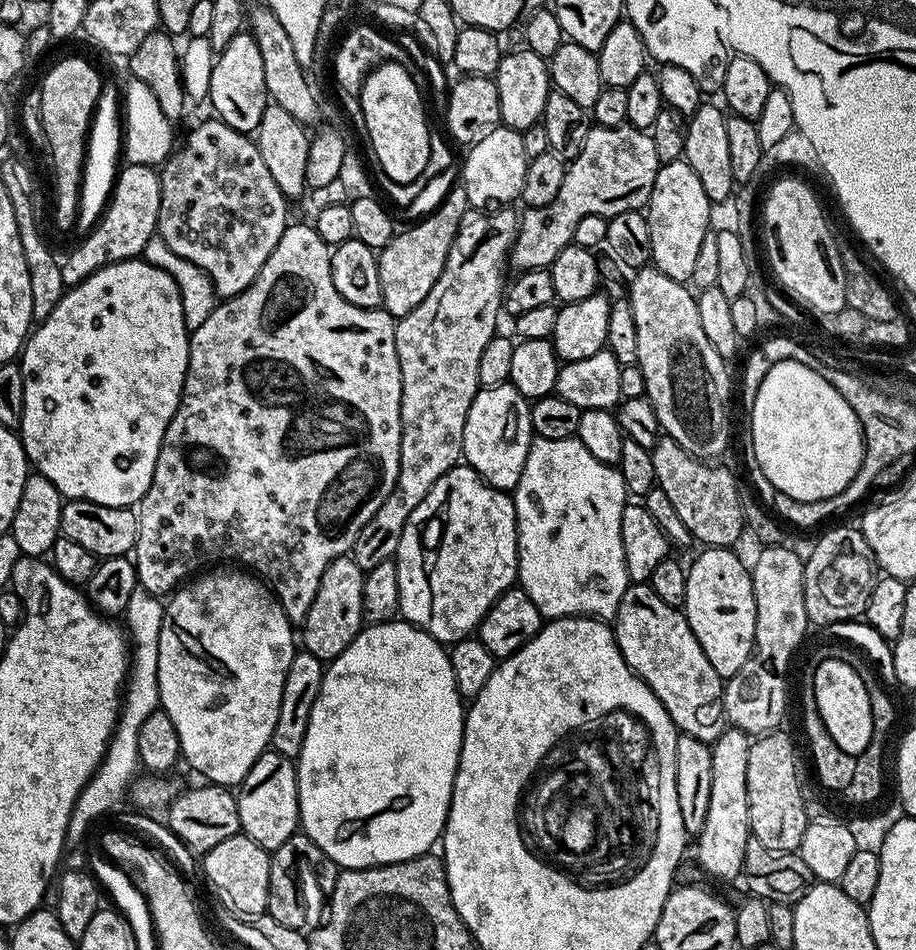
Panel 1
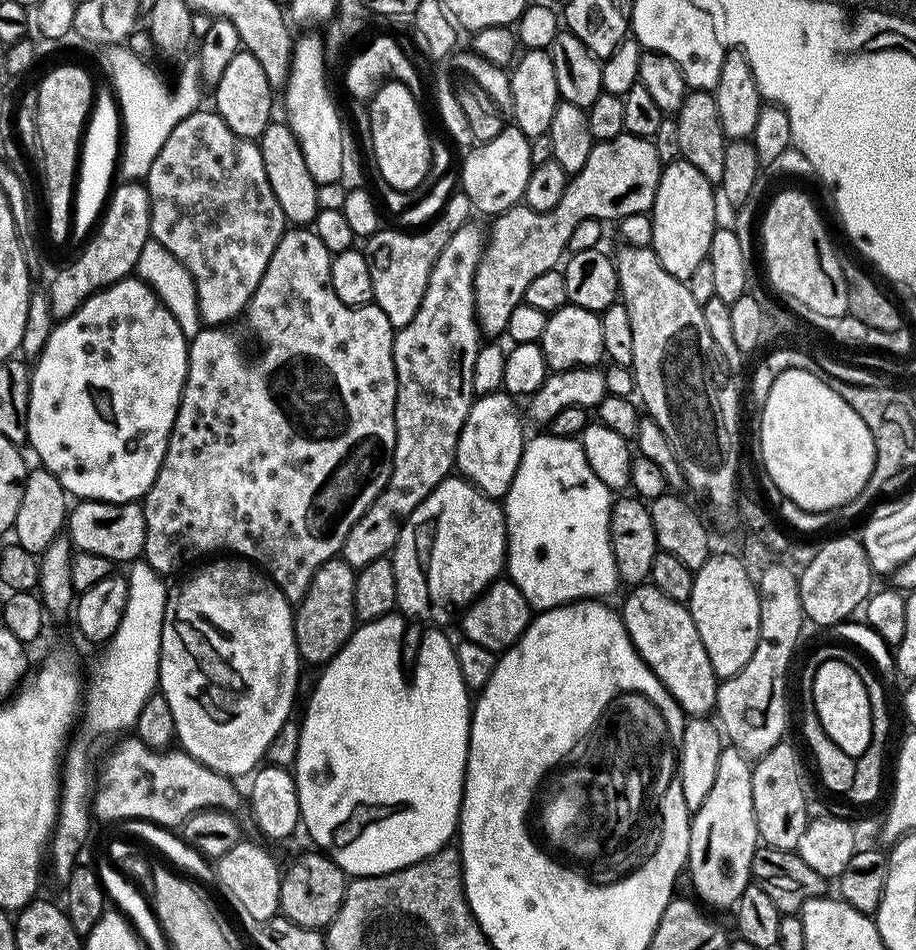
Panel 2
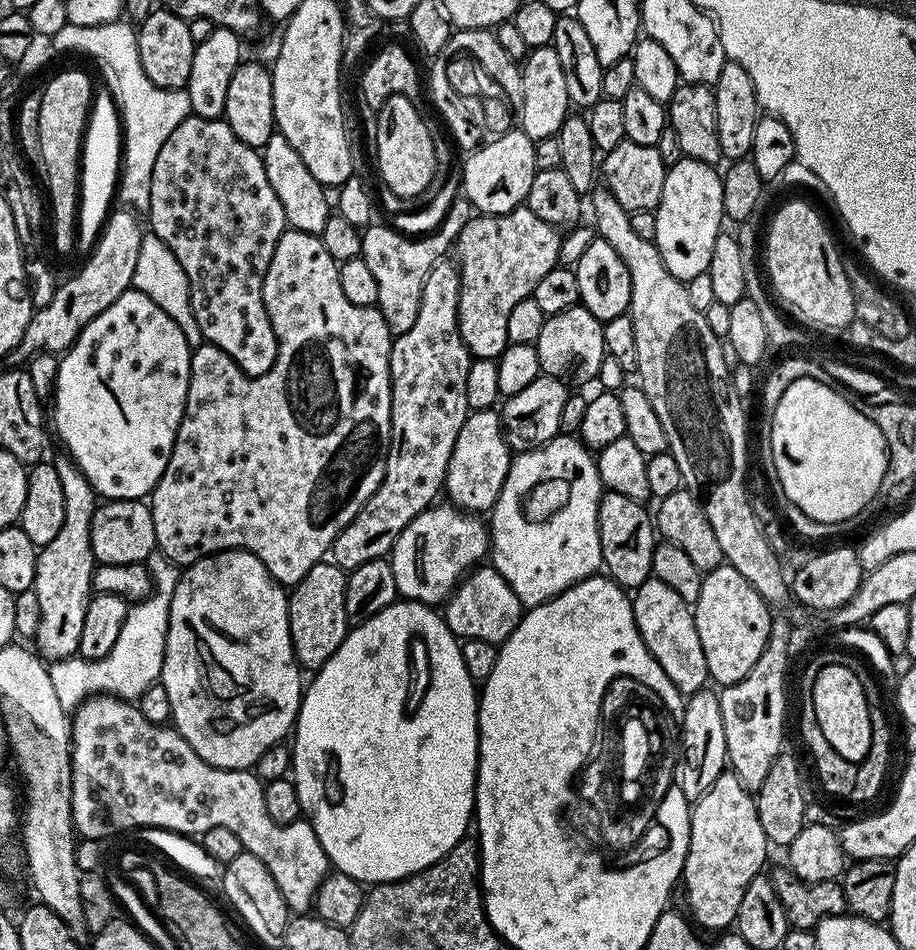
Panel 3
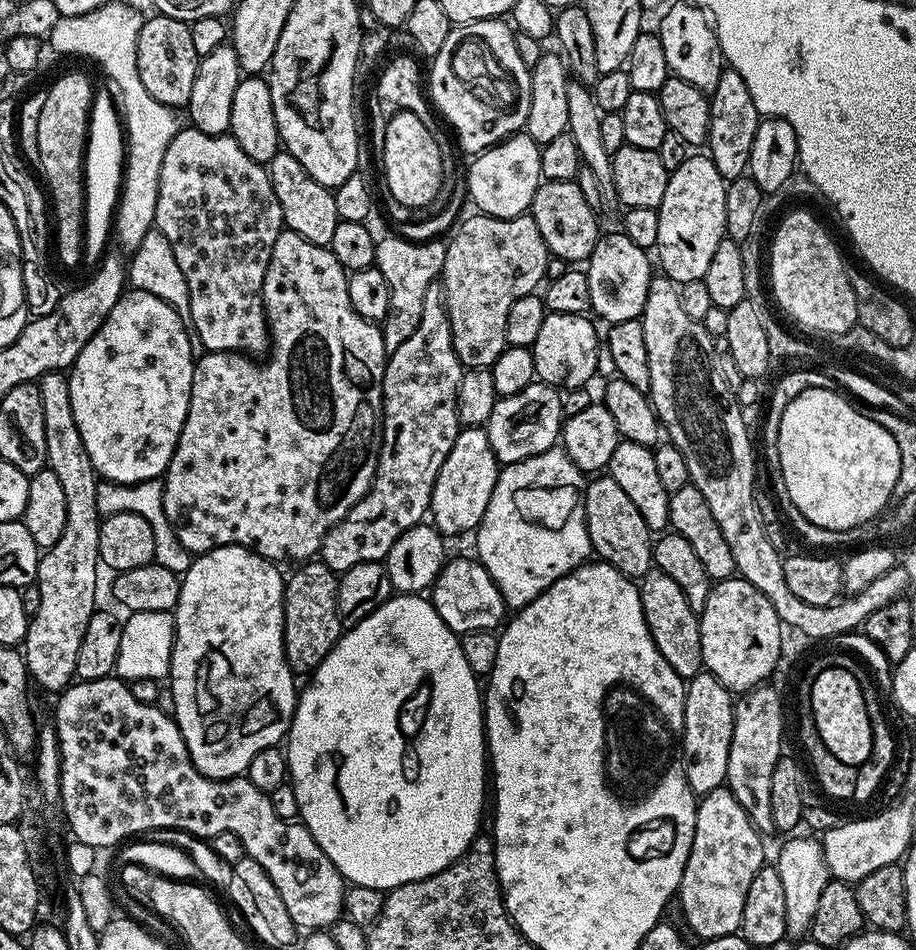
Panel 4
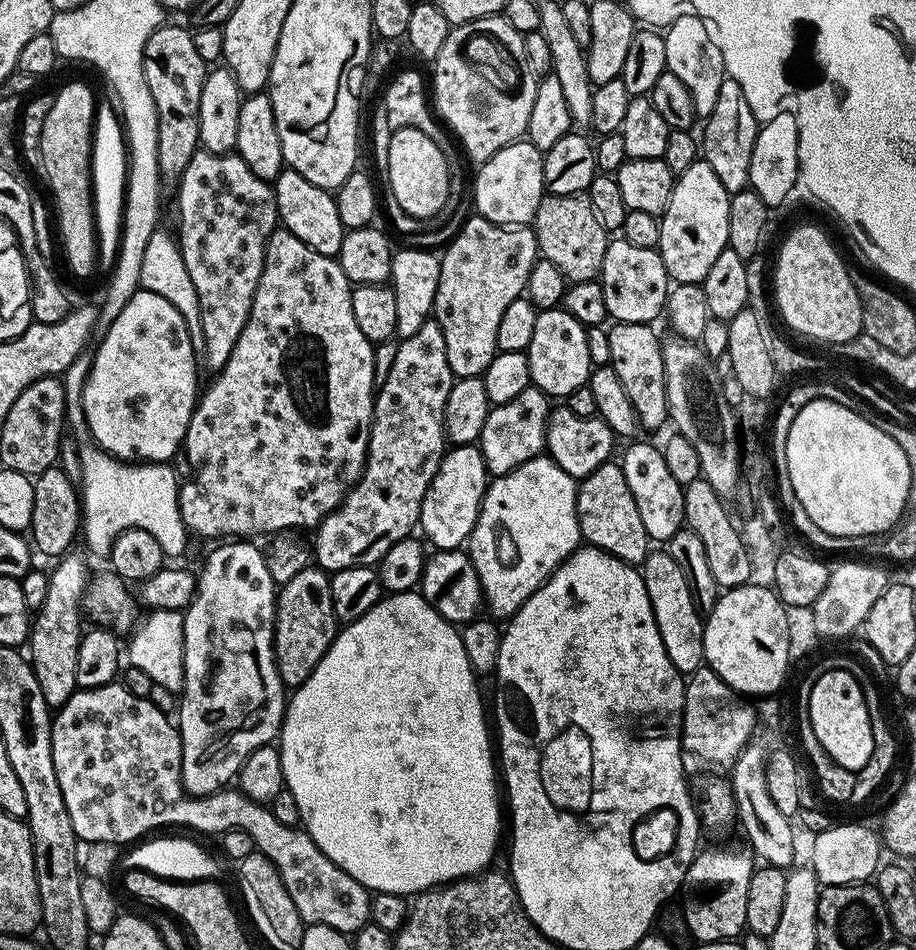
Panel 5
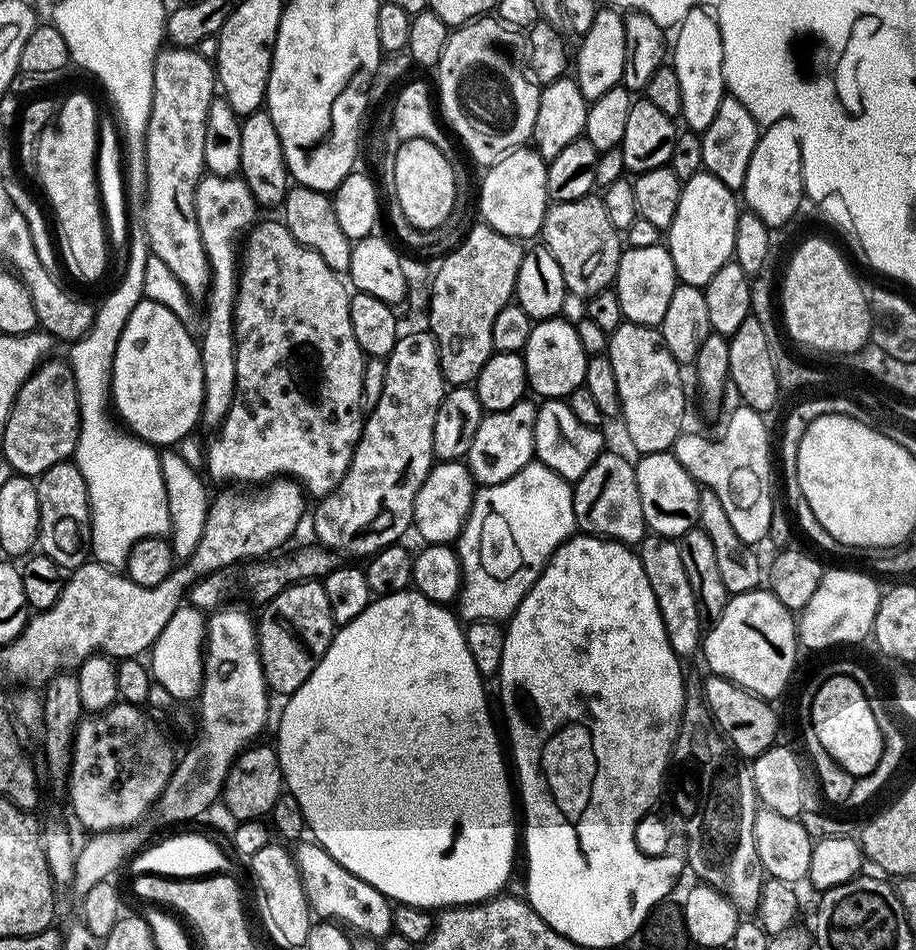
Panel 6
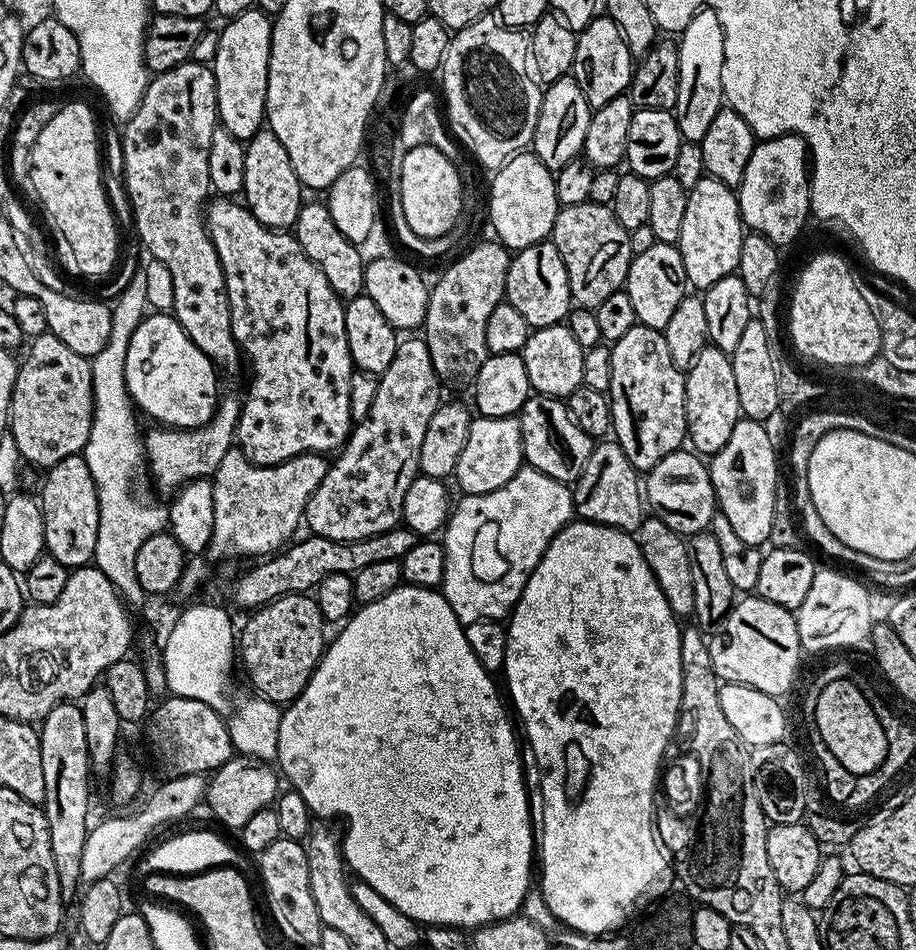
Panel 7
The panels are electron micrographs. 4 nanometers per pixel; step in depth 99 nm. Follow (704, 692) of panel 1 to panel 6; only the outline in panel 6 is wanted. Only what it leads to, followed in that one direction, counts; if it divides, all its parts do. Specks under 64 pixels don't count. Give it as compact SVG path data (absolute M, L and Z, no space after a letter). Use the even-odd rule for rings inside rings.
M648 534L638 545L638 555L642 570L646 570L646 578L650 578L650 590L654 590L654 602L658 602L658 610L666 626L666 638L670 638L674 654L681 658L692 656L695 652L697 655L702 648L702 621L698 614L694 589L690 587L690 578L686 575L685 564L682 563L679 543L671 536Z

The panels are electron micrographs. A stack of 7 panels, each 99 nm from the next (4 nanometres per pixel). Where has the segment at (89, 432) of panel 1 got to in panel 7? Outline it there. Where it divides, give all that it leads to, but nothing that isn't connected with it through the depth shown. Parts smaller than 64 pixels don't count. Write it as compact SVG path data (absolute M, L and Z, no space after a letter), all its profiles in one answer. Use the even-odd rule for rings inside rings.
M167 311L145 315L134 330L126 350L126 386L133 405L157 425L189 429L208 423L218 407L216 376L212 359L194 346L184 327Z

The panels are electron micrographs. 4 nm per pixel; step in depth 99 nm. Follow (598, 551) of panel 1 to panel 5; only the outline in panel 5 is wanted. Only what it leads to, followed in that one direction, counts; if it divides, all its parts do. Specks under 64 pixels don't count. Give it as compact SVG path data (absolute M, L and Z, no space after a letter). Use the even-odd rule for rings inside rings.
M541 454L518 466L505 476L495 477L484 490L480 513L472 535L468 537L466 551L472 559L478 582L484 591L484 604L493 617L510 618L528 601L530 594L547 582L553 570L566 557L581 547L582 537L576 513L577 481L573 480L562 466L558 466L547 455Z

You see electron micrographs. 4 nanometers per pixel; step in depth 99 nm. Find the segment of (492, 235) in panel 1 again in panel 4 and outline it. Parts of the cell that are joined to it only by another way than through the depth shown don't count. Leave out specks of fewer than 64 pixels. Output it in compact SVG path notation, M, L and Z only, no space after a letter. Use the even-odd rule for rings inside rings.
M434 286L426 294L418 330L414 330L414 334L410 334L410 338L406 338L406 342L387 357L382 382L384 411L378 466L368 493L348 511L342 522L329 530L322 542L318 556L331 572L345 572L350 570L350 566L358 566L358 562L383 561L400 535L429 515L438 470L442 470L442 462L446 462L446 454L450 454L450 446L454 446L454 438L458 438L462 427L456 409L456 395L464 369L454 350L448 309L444 306L441 289Z

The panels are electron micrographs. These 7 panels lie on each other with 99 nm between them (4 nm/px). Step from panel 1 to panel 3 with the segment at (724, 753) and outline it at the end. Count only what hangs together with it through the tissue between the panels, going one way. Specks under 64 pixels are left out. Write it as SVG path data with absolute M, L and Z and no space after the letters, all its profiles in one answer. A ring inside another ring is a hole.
M726 770L714 778L714 786L691 805L688 817L688 853L684 859L682 888L688 891L691 919L701 929L735 925L742 894L755 876L761 875L770 845L758 822L753 793L746 790L738 774Z

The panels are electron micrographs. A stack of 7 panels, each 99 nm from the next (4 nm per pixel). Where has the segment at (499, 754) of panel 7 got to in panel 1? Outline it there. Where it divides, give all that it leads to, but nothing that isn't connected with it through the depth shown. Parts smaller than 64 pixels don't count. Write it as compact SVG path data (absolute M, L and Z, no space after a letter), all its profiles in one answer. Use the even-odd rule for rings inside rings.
M397 618L385 624L369 624L361 627L359 634L354 638L354 642L350 642L350 646L346 646L346 650L342 650L342 654L338 654L338 658L331 660L327 667L325 667L324 677L322 678L322 690L318 690L318 698L314 702L314 710L310 710L310 726L306 730L304 745L302 746L298 763L296 764L296 781L298 782L298 798L300 799L300 828L303 835L310 837L341 869L376 868L380 864L393 864L394 862L409 860L415 856L423 856L431 849L428 847L435 840L437 843L441 839L444 823L448 817L448 807L450 806L450 798L452 797L452 783L456 777L456 767L460 765L460 747L464 741L464 717L466 715L466 704L461 697L458 686L454 682L454 666L450 666L448 654L449 649L441 644L439 640L435 640L434 637L426 634L422 629L414 627L407 620Z

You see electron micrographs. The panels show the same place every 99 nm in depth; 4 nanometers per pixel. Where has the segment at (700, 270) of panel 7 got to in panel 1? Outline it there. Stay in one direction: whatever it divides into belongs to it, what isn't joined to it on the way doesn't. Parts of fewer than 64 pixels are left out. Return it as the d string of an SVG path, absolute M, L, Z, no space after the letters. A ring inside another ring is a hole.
M681 158L661 164L654 178L654 190L646 205L646 215L650 226L651 263L666 278L681 282L691 281L694 274L694 261L698 258L698 249L702 247L702 238L710 231L708 219L712 216L714 205L706 198L698 174L690 170L687 162Z

